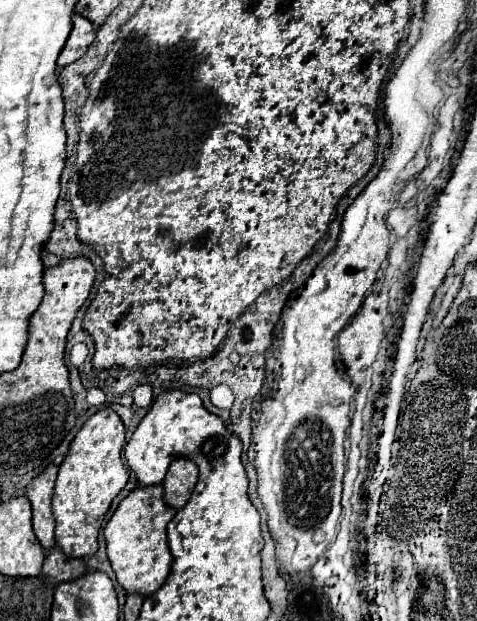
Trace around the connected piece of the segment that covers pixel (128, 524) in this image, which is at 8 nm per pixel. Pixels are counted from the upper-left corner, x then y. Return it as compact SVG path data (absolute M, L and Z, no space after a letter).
M140 486L132 490L116 508L104 528L106 554L116 572L118 584L128 594L140 594L148 598L154 594L170 574L174 562L166 540L166 526L174 518L176 510L168 508L162 500L162 486Z

